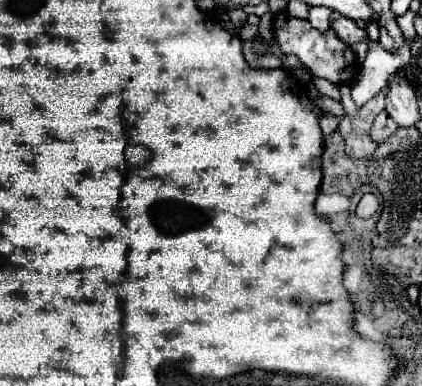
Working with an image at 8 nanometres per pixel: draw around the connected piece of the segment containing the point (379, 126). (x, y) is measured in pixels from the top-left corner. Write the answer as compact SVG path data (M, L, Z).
M382 110L378 116L376 116L376 120L374 120L374 124L372 124L372 132L370 132L370 136L376 140L376 142L384 142L390 134L394 134L398 130L398 124L390 118L390 114L386 112L386 110Z

